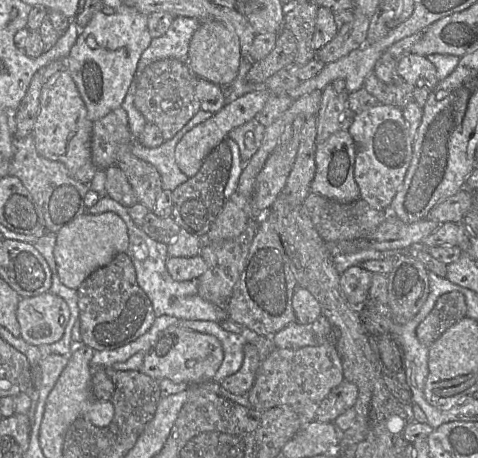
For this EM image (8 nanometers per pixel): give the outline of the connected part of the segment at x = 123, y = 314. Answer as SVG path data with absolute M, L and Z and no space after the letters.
M126 252L91 273L77 289L82 342L95 351L113 350L143 335L156 316L147 294L139 286L134 264Z

